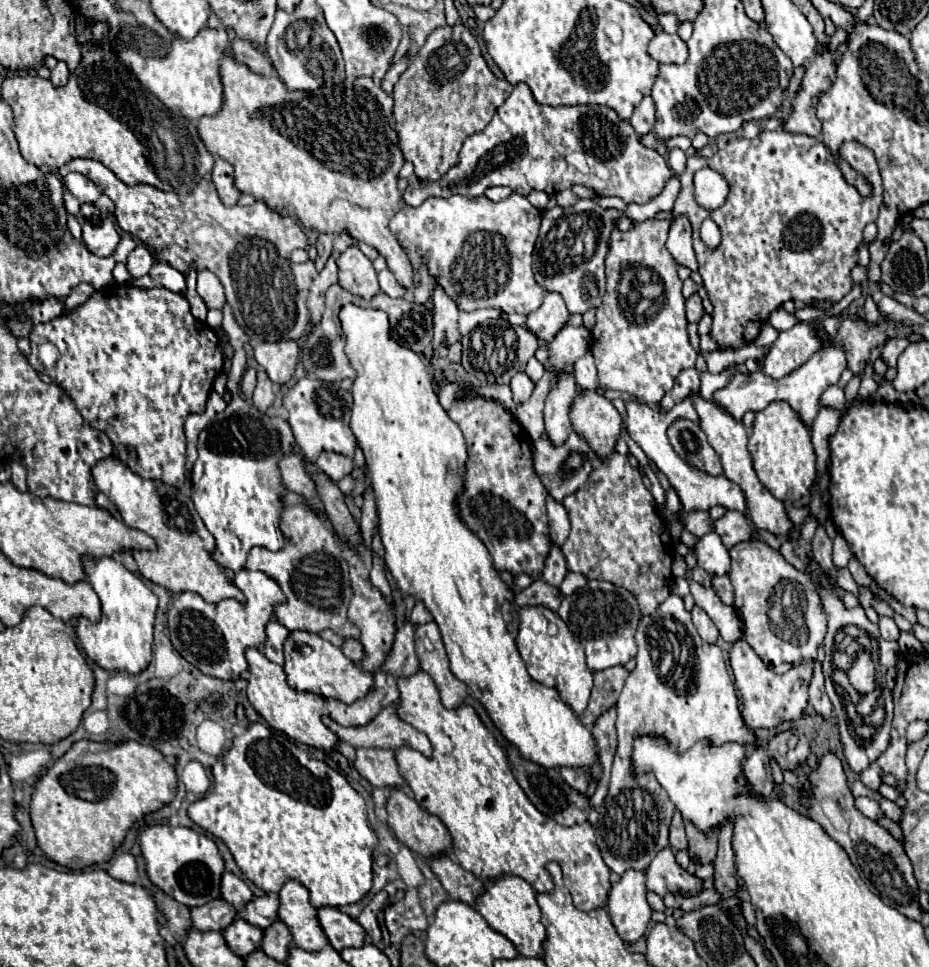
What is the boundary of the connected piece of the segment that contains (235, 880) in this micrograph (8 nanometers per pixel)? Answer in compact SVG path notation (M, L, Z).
M232 872L222 874L222 884L220 884L220 894L226 902L230 902L236 910L240 910L248 900L252 900L252 890L246 886L246 882Z

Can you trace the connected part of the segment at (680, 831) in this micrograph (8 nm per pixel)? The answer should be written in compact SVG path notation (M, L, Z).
M674 812L672 826L670 826L670 846L674 850L688 850L688 838L684 832L684 818L680 812Z

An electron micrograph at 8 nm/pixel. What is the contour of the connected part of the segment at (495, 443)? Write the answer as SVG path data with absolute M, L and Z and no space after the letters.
M456 400L452 408L448 410L448 416L458 424L462 430L466 444L468 444L468 468L466 468L466 480L464 480L464 492L458 500L460 516L480 536L480 540L488 546L494 568L498 572L508 570L510 574L528 574L532 578L540 576L544 570L544 562L548 558L552 540L550 540L550 528L546 518L546 492L540 480L536 480L536 474L532 472L532 442L526 430L514 420L514 416L508 416L500 404L492 404L492 400Z

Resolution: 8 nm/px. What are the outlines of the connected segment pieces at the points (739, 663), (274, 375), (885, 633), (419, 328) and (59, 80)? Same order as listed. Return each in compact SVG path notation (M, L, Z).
M738 640L732 644L730 666L736 678L736 686L742 694L744 720L750 728L770 730L778 728L782 722L800 720L804 716L808 706L808 686L814 674L814 660L804 660L798 666L792 666L786 674L774 674L744 640Z
M294 340L254 344L254 356L272 382L286 384L296 370L298 344Z
M880 616L878 618L878 628L880 628L880 634L882 634L884 640L898 640L898 636L900 636L900 630L896 628L896 624L894 624L892 618Z
M376 294L370 300L370 306L388 314L390 336L400 346L422 354L432 342L432 316L426 306L408 298L390 298L386 294Z
M58 62L56 64L56 68L52 68L52 84L54 86L64 86L66 82L68 82L68 74L70 74L70 70L68 70L68 66L66 66L66 62Z

